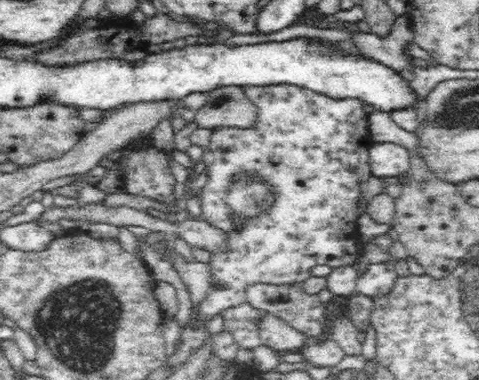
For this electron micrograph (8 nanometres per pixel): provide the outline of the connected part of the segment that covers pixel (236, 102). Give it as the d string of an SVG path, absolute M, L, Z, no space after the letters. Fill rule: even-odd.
M242 87L216 88L206 96L206 104L195 111L198 128L214 130L219 127L250 127L257 117L255 105L244 97Z

